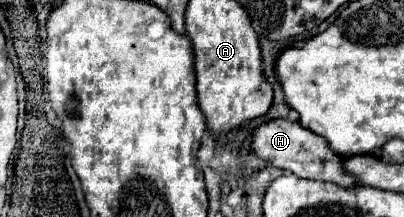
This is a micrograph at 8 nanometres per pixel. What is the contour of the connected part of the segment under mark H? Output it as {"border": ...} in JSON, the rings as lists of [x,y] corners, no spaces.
{"border":[[[275,118],[275,120],[269,120],[261,126],[257,126],[251,136],[251,150],[265,164],[273,164],[275,168],[289,170],[299,178],[323,180],[323,182],[333,182],[333,184],[341,184],[341,186],[353,186],[353,180],[349,180],[349,176],[345,176],[345,172],[341,172],[341,168],[337,168],[337,160],[341,160],[341,158],[333,150],[329,150],[325,140],[321,140],[321,136],[301,128],[299,122]]]}

